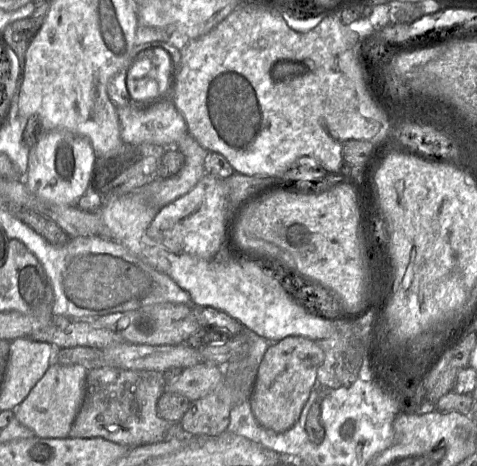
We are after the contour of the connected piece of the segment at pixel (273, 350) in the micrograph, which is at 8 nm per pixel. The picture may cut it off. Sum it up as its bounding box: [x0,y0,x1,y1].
[250,336,324,432]

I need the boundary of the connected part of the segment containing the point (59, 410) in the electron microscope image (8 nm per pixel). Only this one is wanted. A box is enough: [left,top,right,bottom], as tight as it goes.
[15,362,88,438]

